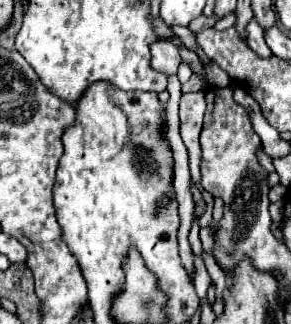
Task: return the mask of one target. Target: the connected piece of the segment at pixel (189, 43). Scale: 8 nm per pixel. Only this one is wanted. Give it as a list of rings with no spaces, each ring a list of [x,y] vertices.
[[[172,26],[172,31],[180,37],[183,44],[191,51],[195,52],[202,63],[208,63],[211,60],[205,55],[203,50],[197,45],[195,35],[188,27]]]

